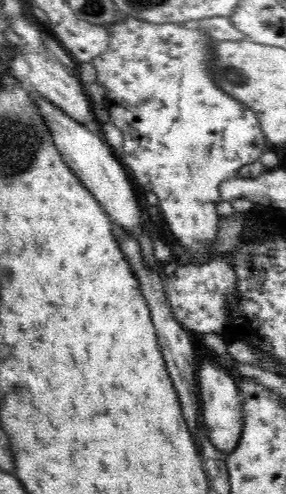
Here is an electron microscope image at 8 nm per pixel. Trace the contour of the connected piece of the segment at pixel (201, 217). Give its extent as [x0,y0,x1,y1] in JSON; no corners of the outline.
[93,17,267,265]

